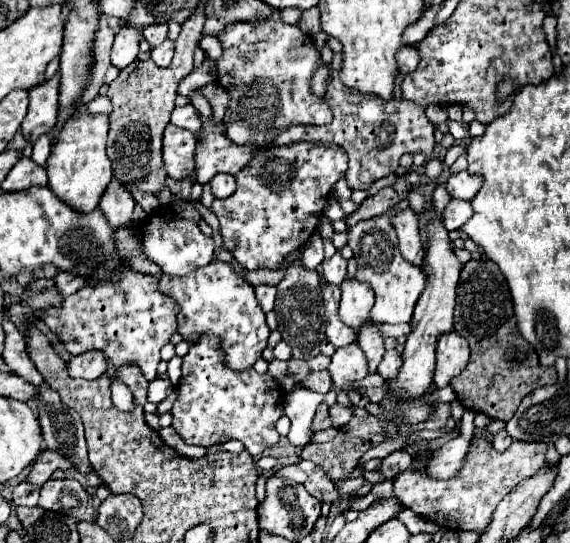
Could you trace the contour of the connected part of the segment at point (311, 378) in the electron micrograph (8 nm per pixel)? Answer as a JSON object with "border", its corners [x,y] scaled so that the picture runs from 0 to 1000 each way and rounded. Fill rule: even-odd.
{"border":[[[561,681],[561,685],[551,685],[551,689],[540,689],[530,703],[537,715],[551,718],[551,722],[565,722],[572,726],[579,715],[582,715],[582,700],[579,700],[579,685],[575,681]]]}

